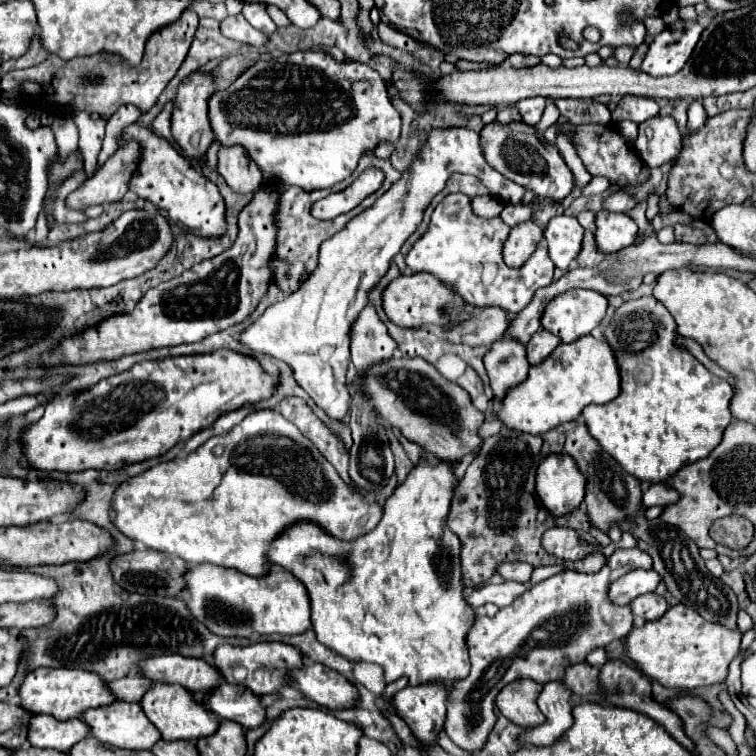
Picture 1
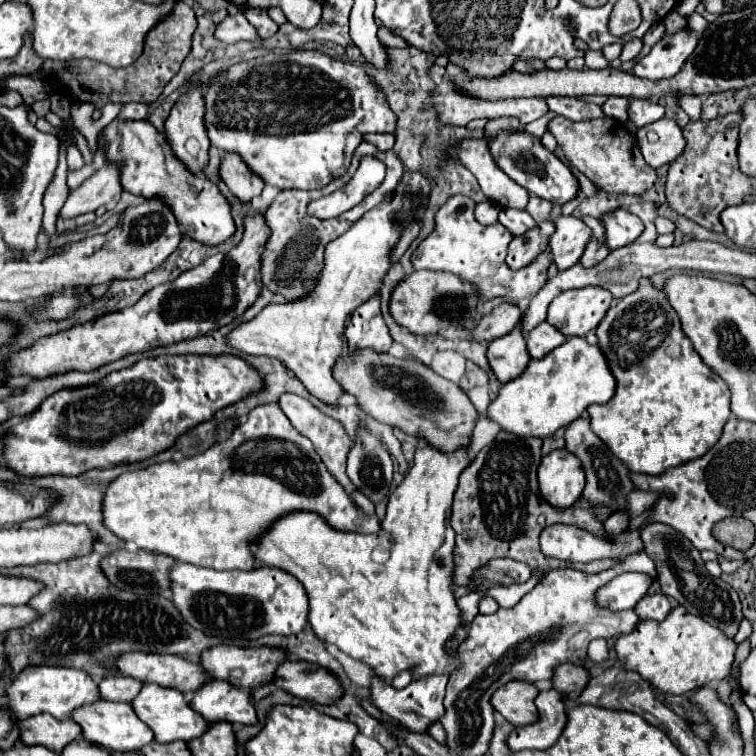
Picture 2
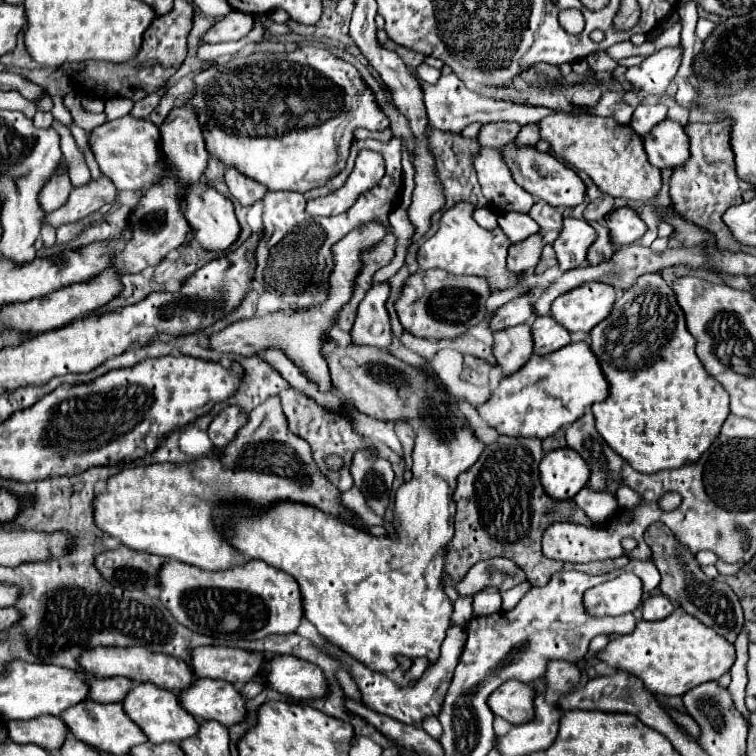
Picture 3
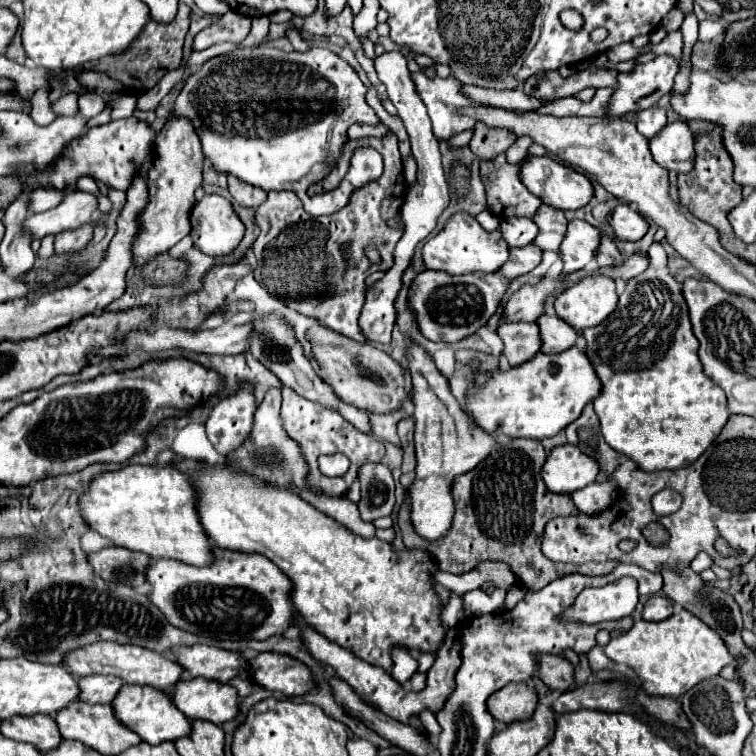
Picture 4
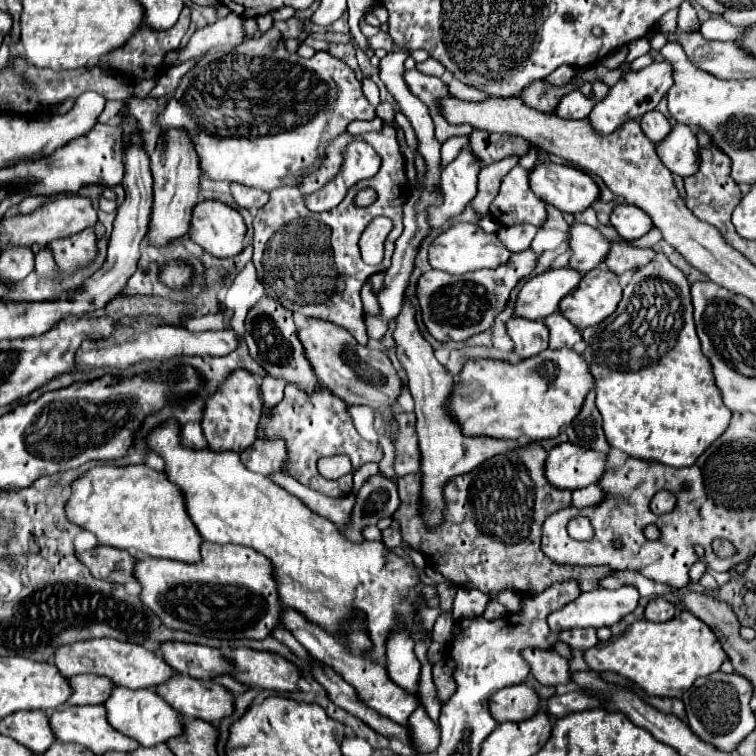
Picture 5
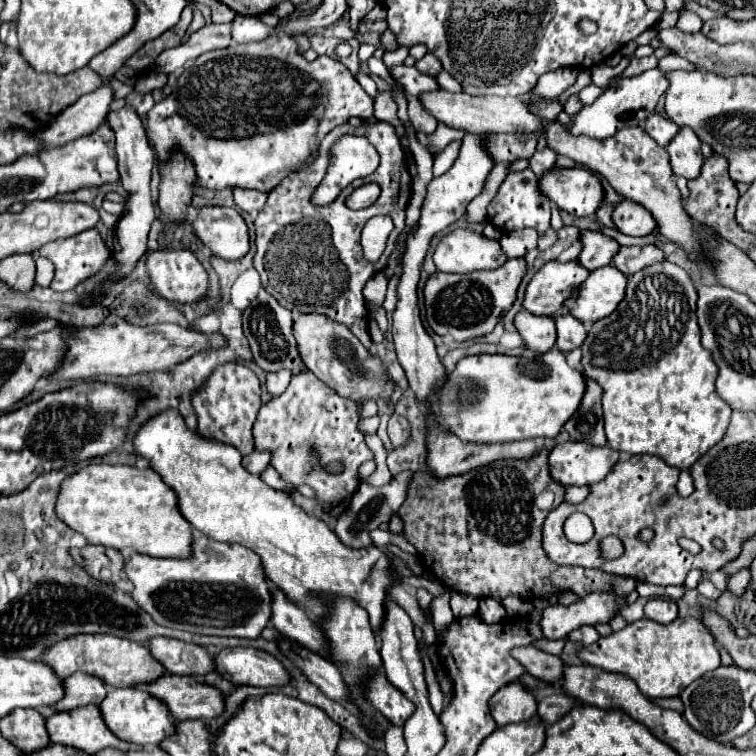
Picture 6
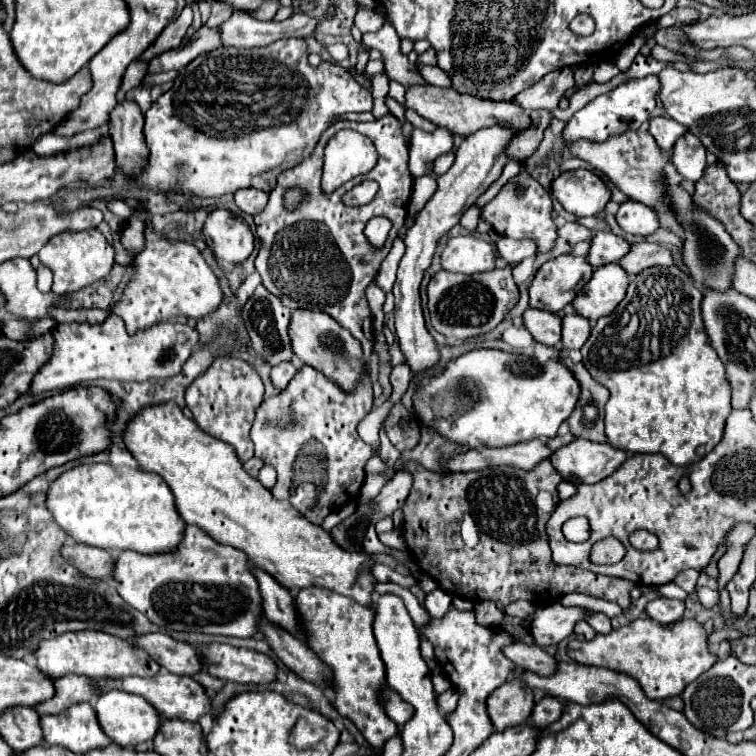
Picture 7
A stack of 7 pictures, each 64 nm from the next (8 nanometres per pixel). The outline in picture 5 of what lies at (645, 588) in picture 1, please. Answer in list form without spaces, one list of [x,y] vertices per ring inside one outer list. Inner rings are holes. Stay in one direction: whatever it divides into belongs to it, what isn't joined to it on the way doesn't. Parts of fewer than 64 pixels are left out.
[[[622,586],[618,590],[604,590],[604,588],[596,588],[590,592],[582,592],[576,600],[572,600],[570,604],[566,604],[564,608],[552,612],[548,616],[548,624],[552,630],[564,630],[564,628],[584,628],[584,626],[612,626],[616,622],[620,622],[626,614],[634,612],[634,608],[638,606],[640,594],[634,586]]]

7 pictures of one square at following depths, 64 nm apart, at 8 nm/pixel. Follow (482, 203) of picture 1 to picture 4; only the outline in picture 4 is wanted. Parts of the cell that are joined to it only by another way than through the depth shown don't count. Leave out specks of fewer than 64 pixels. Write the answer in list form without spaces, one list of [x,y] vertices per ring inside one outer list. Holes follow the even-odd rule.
[[[482,210],[482,212],[476,216],[476,220],[478,220],[478,224],[480,224],[482,228],[486,228],[488,232],[492,232],[492,230],[498,228],[498,216],[492,214],[490,210]]]

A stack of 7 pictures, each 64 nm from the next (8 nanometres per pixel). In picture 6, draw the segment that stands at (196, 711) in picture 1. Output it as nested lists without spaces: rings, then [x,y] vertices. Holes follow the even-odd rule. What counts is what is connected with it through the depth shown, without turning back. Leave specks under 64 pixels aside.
[[[112,688],[108,696],[100,704],[102,716],[106,726],[126,742],[134,742],[140,746],[148,744],[160,744],[166,736],[172,736],[176,732],[176,720],[170,714],[168,706],[164,706],[162,700],[156,696],[142,692],[142,690],[132,690],[132,688]]]

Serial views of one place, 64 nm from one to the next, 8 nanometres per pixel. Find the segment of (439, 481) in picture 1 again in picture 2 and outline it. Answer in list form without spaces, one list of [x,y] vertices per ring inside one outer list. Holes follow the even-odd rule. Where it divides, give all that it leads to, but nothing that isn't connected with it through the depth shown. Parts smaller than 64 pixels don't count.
[[[420,446],[414,456],[414,466],[404,476],[400,486],[392,492],[386,506],[386,518],[376,534],[336,532],[318,514],[296,512],[288,514],[274,524],[256,544],[258,564],[276,566],[290,572],[302,582],[310,600],[308,620],[312,630],[322,642],[338,646],[344,654],[352,656],[374,668],[382,680],[396,678],[402,670],[410,670],[414,680],[446,674],[458,668],[458,652],[446,652],[446,642],[464,624],[462,612],[454,596],[454,546],[456,536],[448,524],[452,496],[458,486],[460,472],[468,466],[466,448],[442,454],[430,446]],[[332,574],[342,576],[342,586],[332,586]]]

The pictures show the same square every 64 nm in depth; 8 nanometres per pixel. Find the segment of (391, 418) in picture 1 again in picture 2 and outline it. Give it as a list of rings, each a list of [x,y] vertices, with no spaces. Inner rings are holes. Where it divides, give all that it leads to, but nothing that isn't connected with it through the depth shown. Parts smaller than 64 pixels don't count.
[[[356,352],[356,356],[344,354],[334,374],[344,392],[354,394],[358,406],[378,422],[400,428],[444,454],[472,444],[472,432],[478,420],[476,408],[458,384],[438,376],[426,364],[418,360],[398,360],[390,354]]]

